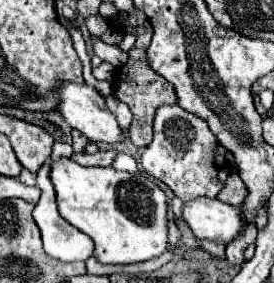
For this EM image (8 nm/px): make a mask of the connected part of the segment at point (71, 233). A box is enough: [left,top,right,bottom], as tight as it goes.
[34,162,94,262]

